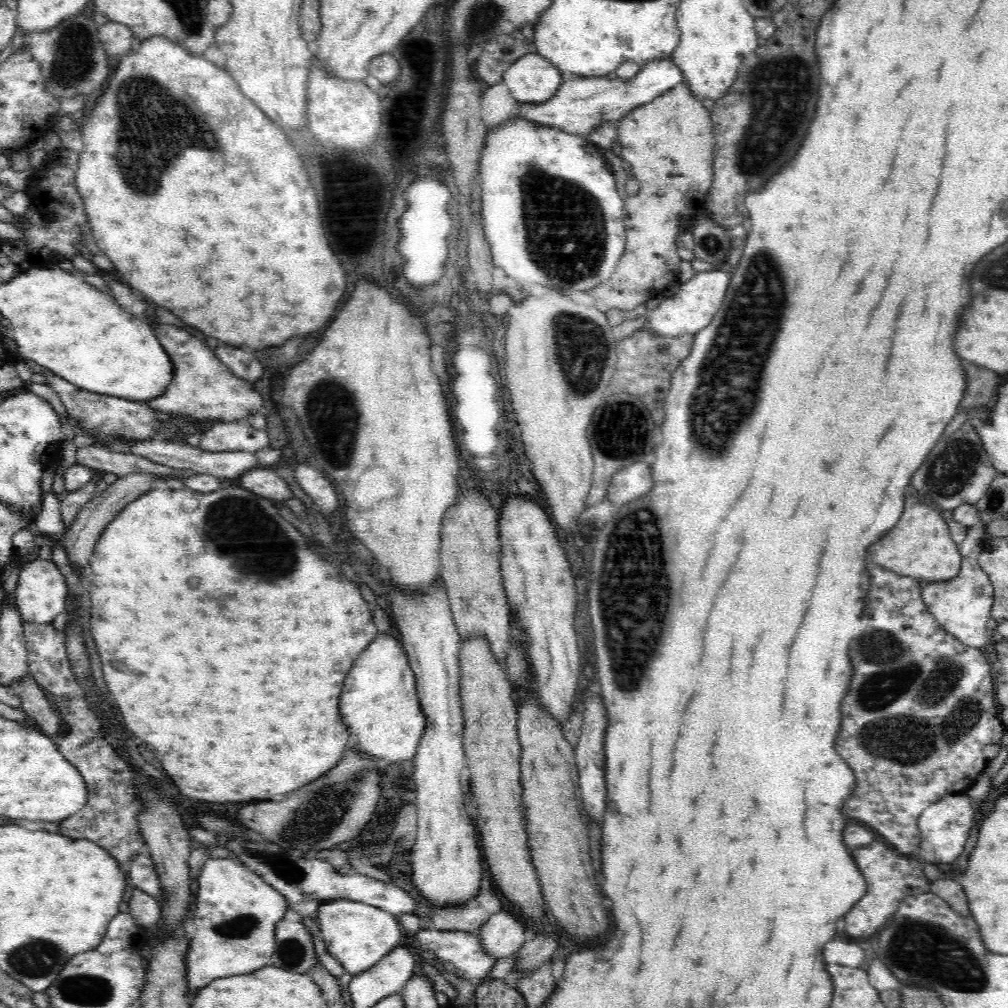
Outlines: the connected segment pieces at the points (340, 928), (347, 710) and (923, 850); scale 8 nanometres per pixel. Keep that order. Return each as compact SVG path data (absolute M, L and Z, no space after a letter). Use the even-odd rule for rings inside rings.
M346 898L327 900L317 908L317 921L330 955L353 975L372 968L385 958L402 938L400 922L386 910Z
M378 632L372 644L360 654L356 664L348 672L348 678L344 682L344 690L340 696L340 714L344 716L344 724L358 740L351 749L367 754L372 760L381 760L385 764L390 764L390 770L400 762L413 758L426 726L425 714L420 708L415 684L414 673L400 641L392 637L391 633Z
M951 794L938 804L932 804L928 810L922 812L918 829L920 830L921 840L918 852L915 857L928 864L936 862L952 862L956 860L968 842L970 830L974 826L974 810L972 800L967 794Z

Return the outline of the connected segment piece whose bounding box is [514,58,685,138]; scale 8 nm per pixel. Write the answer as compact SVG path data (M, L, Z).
M656 58L644 64L640 72L630 80L598 78L597 76L576 76L566 78L556 94L543 103L520 102L515 118L523 118L540 126L559 128L568 134L586 137L592 135L604 122L618 123L630 110L652 102L654 97L668 92L670 88L685 82L682 71L671 59Z

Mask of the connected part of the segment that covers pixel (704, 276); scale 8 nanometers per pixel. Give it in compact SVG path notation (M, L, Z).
M726 267L695 272L684 284L679 285L675 293L665 295L656 308L647 312L648 322L644 324L644 331L650 331L656 337L679 338L683 334L695 334L703 330L722 306L730 279L730 269Z

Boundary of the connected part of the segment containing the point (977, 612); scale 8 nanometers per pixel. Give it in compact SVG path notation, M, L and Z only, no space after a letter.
M986 523L969 527L967 537L957 546L961 551L961 568L958 576L946 581L923 583L922 598L930 614L953 634L962 644L980 649L988 642L993 642L988 635L988 618L993 606L993 586L988 573L980 568L979 556L983 546Z

